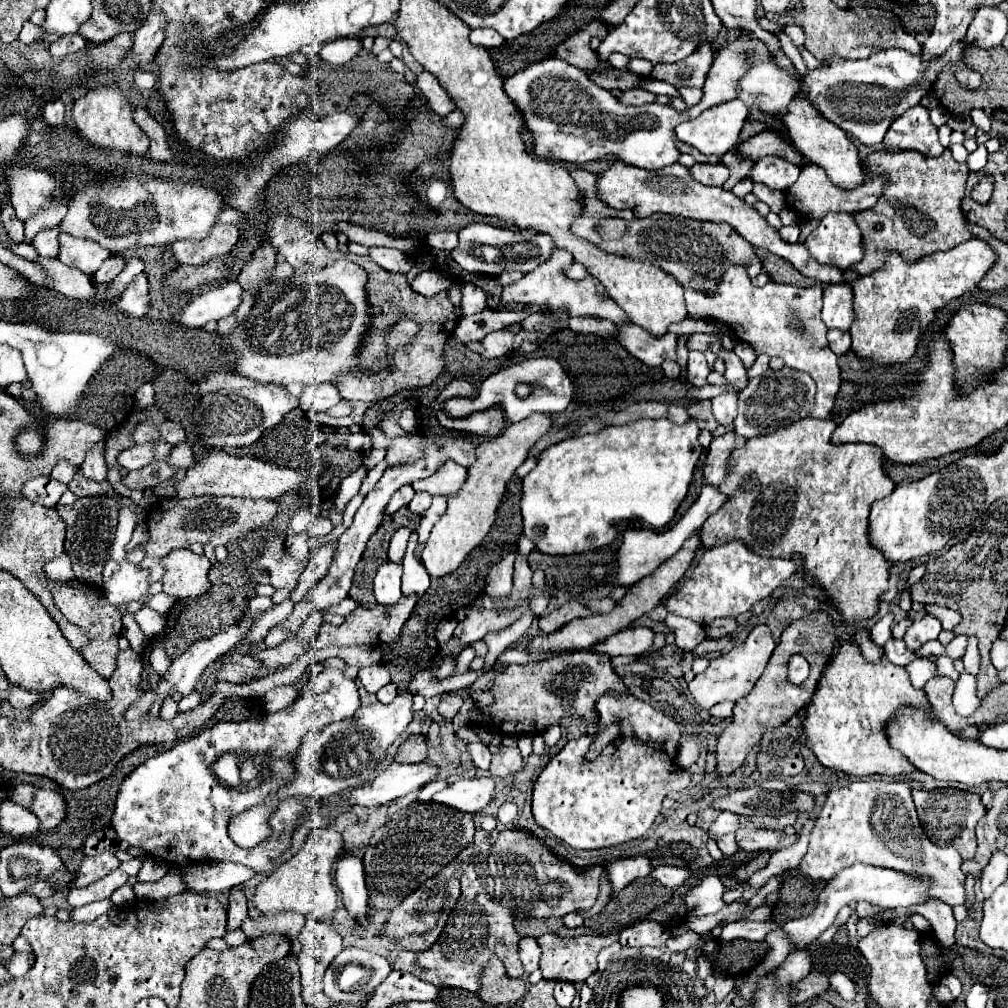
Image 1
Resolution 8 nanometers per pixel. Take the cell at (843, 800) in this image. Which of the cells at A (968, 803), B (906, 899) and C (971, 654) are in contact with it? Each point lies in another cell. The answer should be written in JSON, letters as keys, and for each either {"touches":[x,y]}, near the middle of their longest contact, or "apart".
{"A":{"touches":[926,833]},"B":{"touches":[889,869]},"C":"apart"}

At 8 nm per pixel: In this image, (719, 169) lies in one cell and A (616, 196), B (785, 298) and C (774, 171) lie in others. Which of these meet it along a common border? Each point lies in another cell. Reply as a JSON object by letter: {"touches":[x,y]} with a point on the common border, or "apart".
{"A":{"touches":[701,182]},"B":"apart","C":"apart"}

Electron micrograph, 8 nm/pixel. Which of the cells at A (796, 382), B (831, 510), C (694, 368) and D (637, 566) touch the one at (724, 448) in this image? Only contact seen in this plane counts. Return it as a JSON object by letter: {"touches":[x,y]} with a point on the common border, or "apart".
{"A":{"touches":[739,435]},"B":{"touches":[727,462]},"C":"apart","D":{"touches":[710,484]}}

